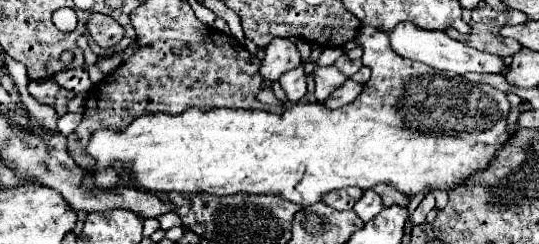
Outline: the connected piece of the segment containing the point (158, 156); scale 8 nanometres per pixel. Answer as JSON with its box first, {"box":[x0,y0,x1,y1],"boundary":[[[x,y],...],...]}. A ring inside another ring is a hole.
{"box":[84,26,516,206],"boundary":[[[368,26],[358,32],[358,40],[364,50],[362,62],[372,70],[372,76],[354,102],[338,110],[328,110],[320,102],[298,102],[286,108],[282,116],[268,114],[264,110],[228,108],[214,108],[208,112],[190,108],[178,116],[140,116],[124,132],[94,132],[88,144],[88,154],[96,160],[96,168],[94,176],[84,178],[84,186],[114,188],[120,182],[136,182],[146,192],[208,192],[216,196],[238,192],[282,194],[294,204],[308,206],[320,202],[326,192],[348,186],[372,188],[376,184],[388,184],[408,198],[424,190],[450,192],[474,174],[486,170],[498,150],[516,134],[516,130],[508,132],[510,102],[506,94],[490,84],[472,84],[464,80],[464,76],[440,72],[414,60],[404,60],[390,48],[388,36],[376,34],[382,32]],[[116,160],[124,164],[122,178],[112,168]]]}

